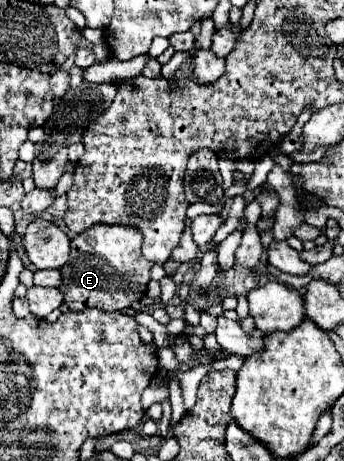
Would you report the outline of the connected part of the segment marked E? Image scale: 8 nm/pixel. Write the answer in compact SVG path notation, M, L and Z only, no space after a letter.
M93 225L71 241L69 263L61 269L61 293L71 311L97 307L101 311L123 311L147 291L153 263L141 255L143 235L131 225Z

